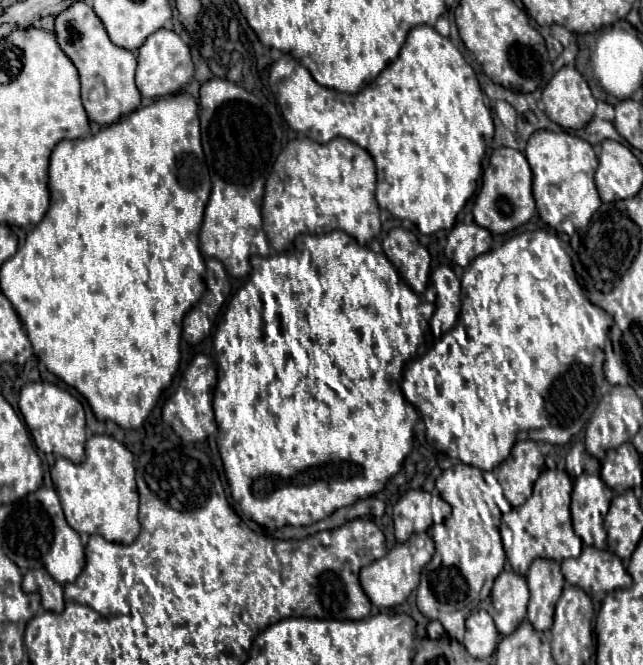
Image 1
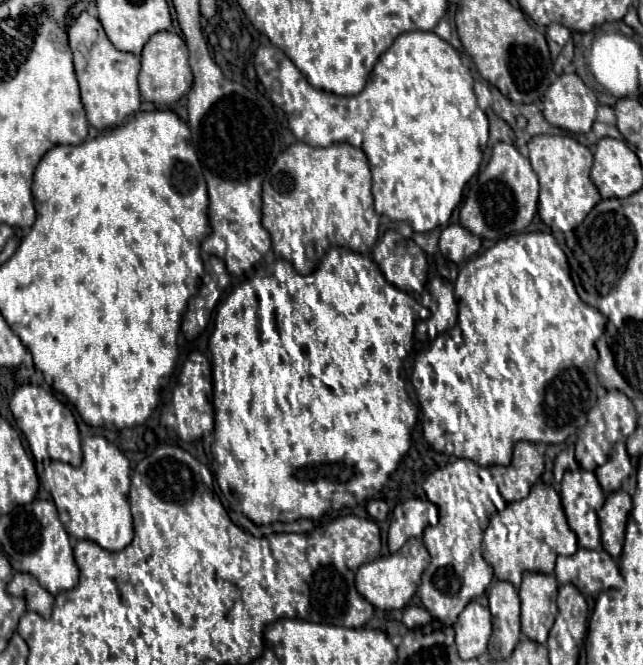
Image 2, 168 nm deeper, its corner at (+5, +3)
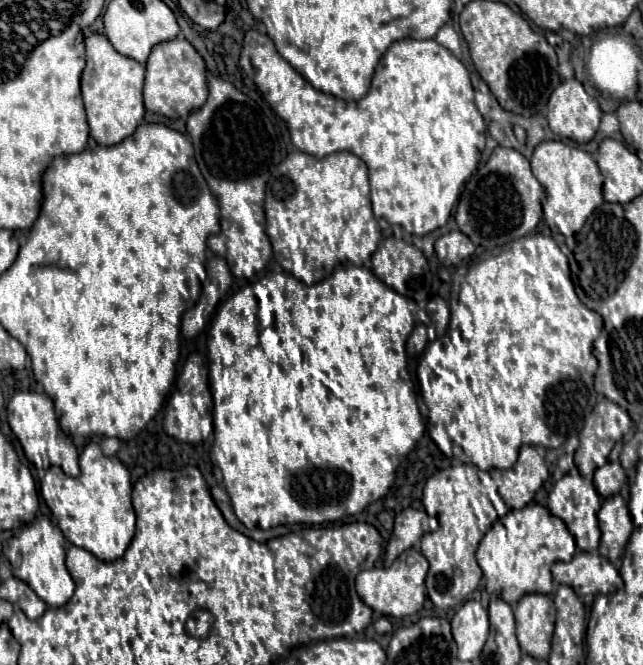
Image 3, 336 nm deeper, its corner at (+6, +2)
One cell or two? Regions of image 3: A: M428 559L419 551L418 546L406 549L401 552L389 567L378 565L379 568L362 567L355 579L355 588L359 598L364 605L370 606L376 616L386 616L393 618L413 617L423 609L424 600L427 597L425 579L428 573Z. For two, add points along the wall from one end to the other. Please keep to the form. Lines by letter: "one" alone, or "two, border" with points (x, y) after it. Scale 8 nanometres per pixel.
A: one

